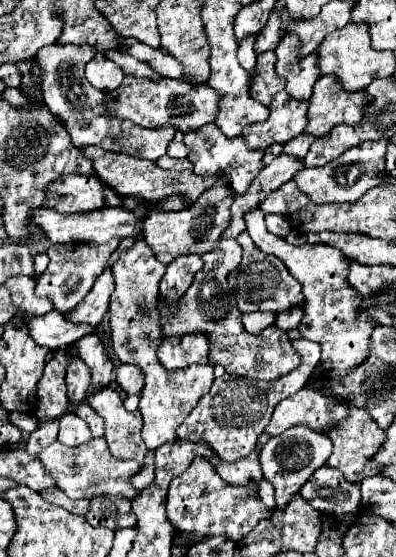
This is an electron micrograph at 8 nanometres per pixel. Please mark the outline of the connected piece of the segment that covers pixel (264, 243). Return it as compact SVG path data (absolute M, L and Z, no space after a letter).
M257 208L245 214L247 232L261 252L273 254L289 268L291 276L297 278L303 286L303 320L299 324L301 338L319 342L323 348L321 366L323 374L333 380L341 380L353 368L365 362L371 352L371 332L377 322L365 312L361 306L361 294L347 282L349 276L349 260L341 254L341 250L325 244L303 244L291 246L283 238L271 234L265 228L265 214Z

